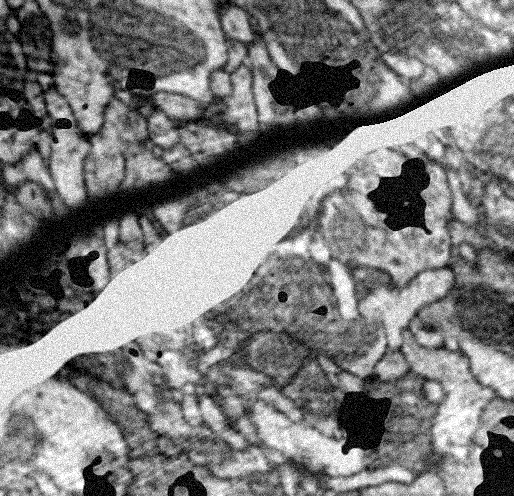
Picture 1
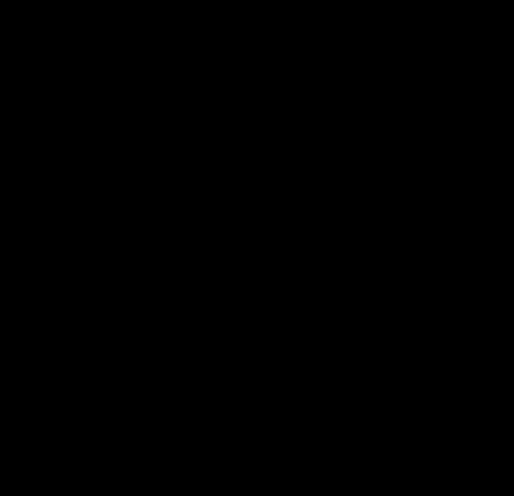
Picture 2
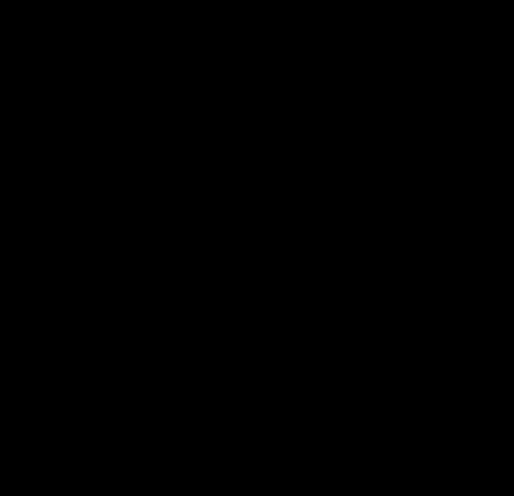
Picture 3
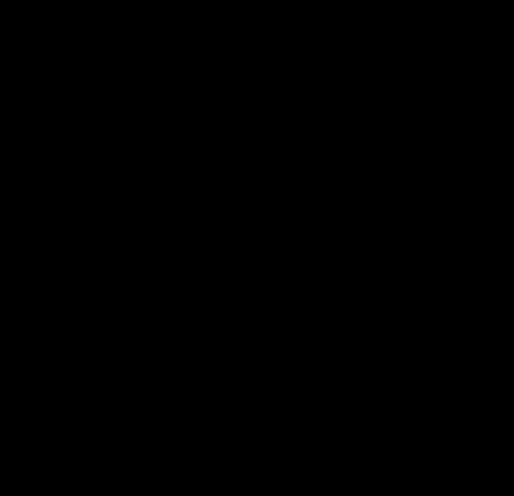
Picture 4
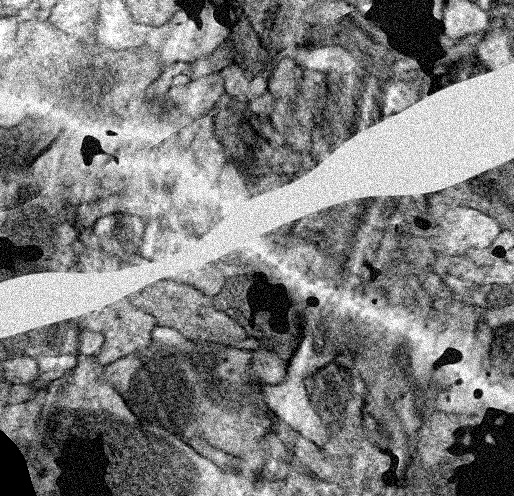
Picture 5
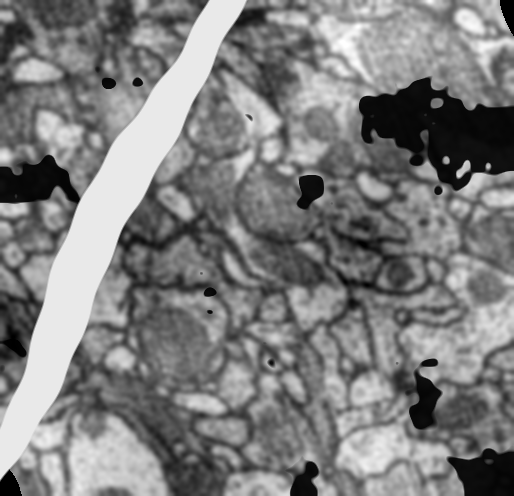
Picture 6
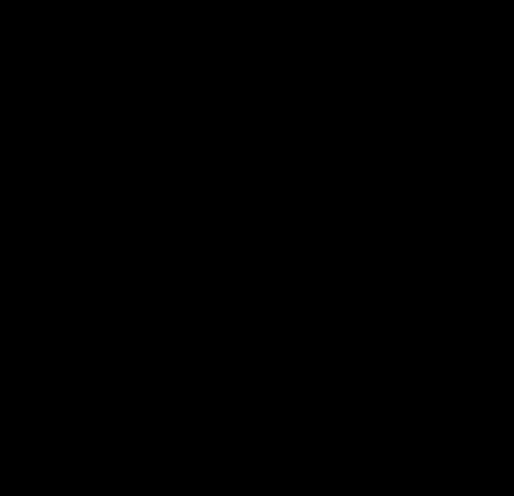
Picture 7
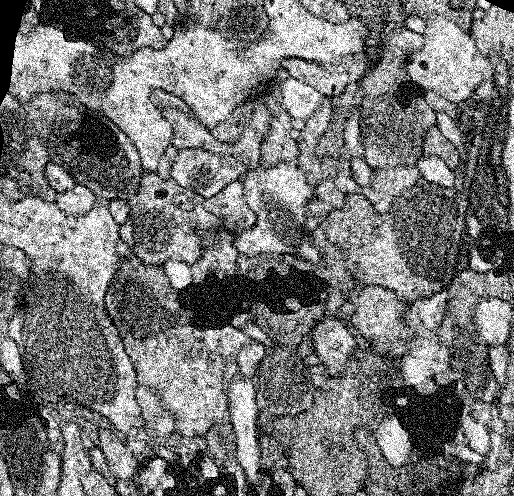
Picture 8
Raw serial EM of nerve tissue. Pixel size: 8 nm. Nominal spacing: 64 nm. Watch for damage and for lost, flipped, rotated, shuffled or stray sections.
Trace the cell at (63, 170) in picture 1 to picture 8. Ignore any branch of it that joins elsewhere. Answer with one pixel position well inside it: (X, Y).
(301, 102)

